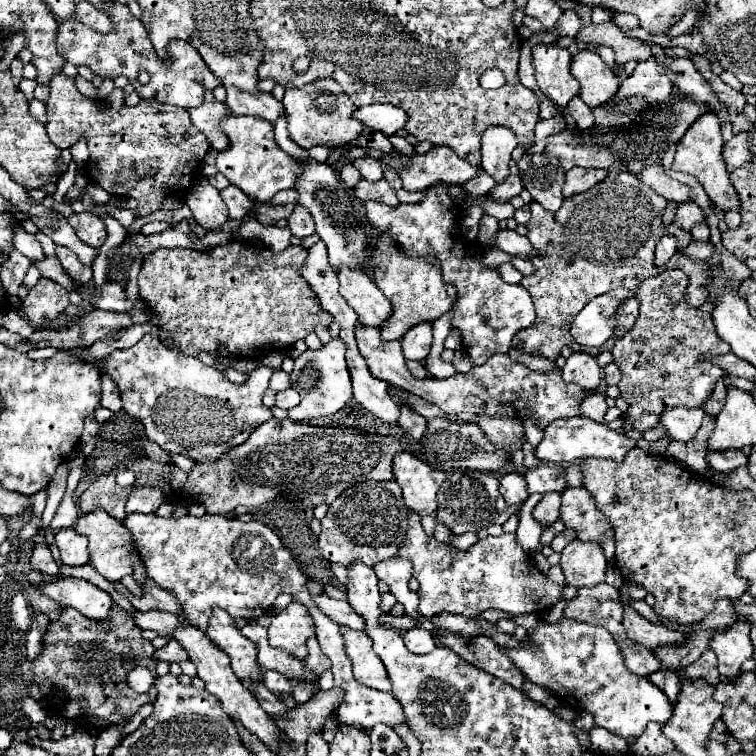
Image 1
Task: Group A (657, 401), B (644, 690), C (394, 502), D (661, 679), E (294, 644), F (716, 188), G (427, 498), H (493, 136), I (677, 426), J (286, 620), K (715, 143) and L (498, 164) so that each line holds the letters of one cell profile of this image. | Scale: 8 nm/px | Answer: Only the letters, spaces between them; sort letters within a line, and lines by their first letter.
A
B
C
D
E J
F K
G
H L
I

